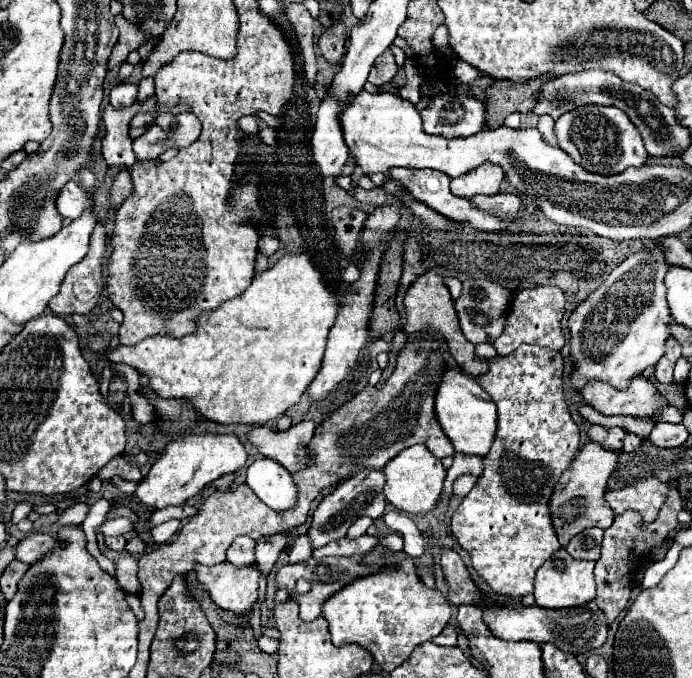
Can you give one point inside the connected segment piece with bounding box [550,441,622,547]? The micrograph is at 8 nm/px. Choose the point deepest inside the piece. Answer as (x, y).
(578, 503)

